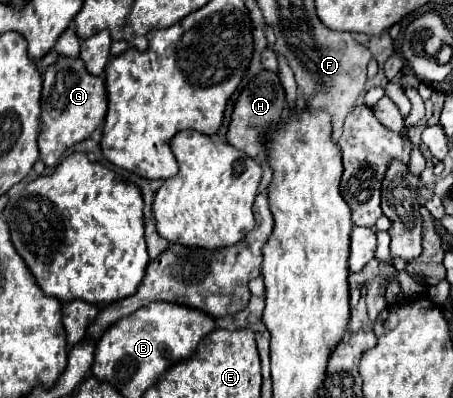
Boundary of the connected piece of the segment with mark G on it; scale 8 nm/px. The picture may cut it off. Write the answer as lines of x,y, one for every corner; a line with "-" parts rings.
59,55
57,63
49,65
43,75
43,103
41,103
43,129
39,135
41,159
47,167
55,167
63,153
83,139
87,139
97,127
103,125
103,115
107,111
107,91
105,79
95,77
85,69
81,57

